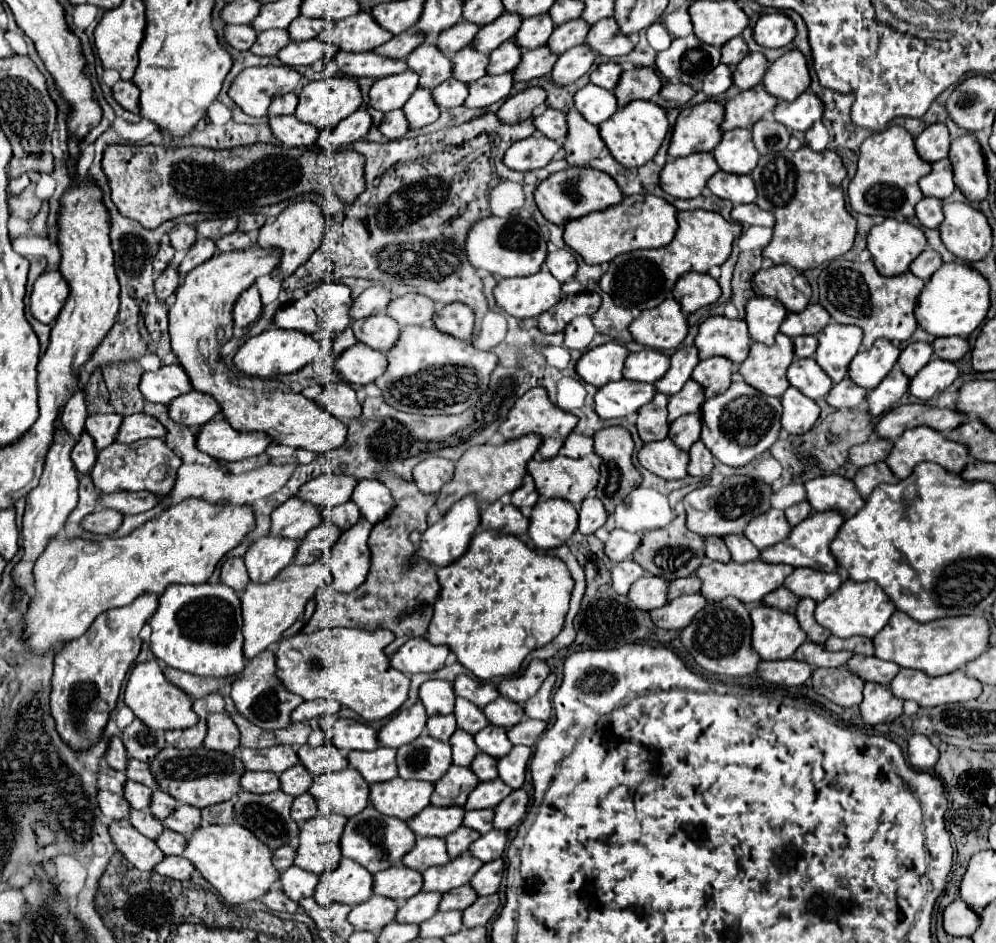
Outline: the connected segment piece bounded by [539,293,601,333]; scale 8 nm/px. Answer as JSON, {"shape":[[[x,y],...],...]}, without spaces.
{"shape":[[[577,293],[565,295],[555,307],[539,317],[539,329],[543,333],[559,333],[563,331],[575,317],[593,315],[601,305],[599,293]]]}

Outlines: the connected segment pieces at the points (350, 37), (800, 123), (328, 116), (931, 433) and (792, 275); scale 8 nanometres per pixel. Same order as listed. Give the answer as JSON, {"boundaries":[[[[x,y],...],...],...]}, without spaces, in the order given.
{"boundaries":[[[[355,13],[347,19],[331,23],[319,33],[319,39],[327,45],[335,45],[339,51],[365,53],[387,43],[393,35],[379,27],[369,13]]],[[[805,91],[793,103],[779,101],[777,107],[773,109],[773,117],[787,129],[805,133],[807,129],[813,127],[815,121],[821,121],[823,101],[813,91]]],[[[349,77],[309,81],[299,91],[295,117],[317,129],[331,129],[361,107],[359,85]]],[[[929,427],[907,429],[895,443],[885,459],[889,469],[895,471],[897,479],[905,479],[911,475],[913,467],[921,461],[931,461],[949,469],[951,473],[961,473],[965,467],[967,447],[957,445],[955,441],[945,439],[939,431]]],[[[773,265],[755,273],[753,291],[757,295],[783,301],[783,305],[795,313],[803,311],[811,299],[811,285],[803,273],[789,265]]]]}

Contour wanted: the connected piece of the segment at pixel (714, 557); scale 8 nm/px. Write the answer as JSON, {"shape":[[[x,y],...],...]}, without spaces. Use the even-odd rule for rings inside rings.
{"shape":[[[707,537],[707,539],[705,539],[705,555],[707,555],[711,561],[721,561],[721,563],[731,561],[729,551],[727,551],[727,547],[723,545],[723,539],[719,539],[719,537]]]}

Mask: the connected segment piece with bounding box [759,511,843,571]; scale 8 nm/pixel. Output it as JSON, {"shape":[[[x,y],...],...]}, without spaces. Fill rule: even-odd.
{"shape":[[[835,511],[813,513],[811,517],[807,517],[799,525],[795,525],[791,529],[791,533],[787,535],[787,539],[763,549],[759,559],[767,561],[767,563],[787,563],[791,567],[813,567],[817,571],[837,571],[837,563],[835,563],[833,555],[829,553],[829,543],[835,539],[835,533],[841,523],[843,523],[843,517],[839,517],[839,513],[835,513]]]}

